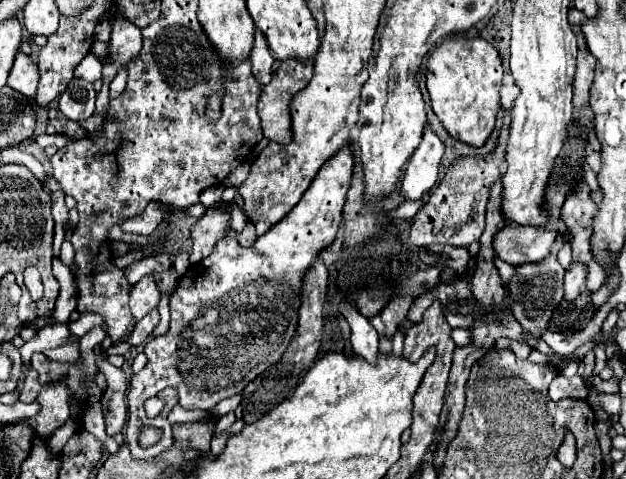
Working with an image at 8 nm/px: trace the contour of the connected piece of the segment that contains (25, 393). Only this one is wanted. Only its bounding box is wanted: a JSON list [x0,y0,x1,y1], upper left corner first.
[20,369,42,403]

